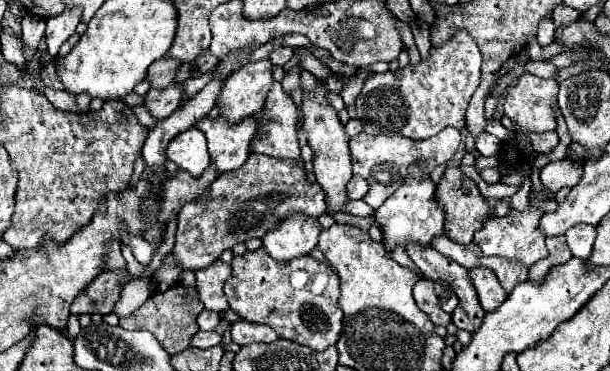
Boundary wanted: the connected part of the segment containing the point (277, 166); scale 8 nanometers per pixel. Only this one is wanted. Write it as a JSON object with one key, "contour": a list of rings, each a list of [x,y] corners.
{"contour":[[[250,154],[244,166],[218,176],[200,200],[188,202],[180,210],[174,258],[184,270],[200,270],[218,260],[220,254],[234,244],[246,242],[254,236],[262,238],[290,214],[304,212],[306,216],[318,218],[324,210],[324,190],[306,180],[302,160],[286,162],[264,154]]]}

